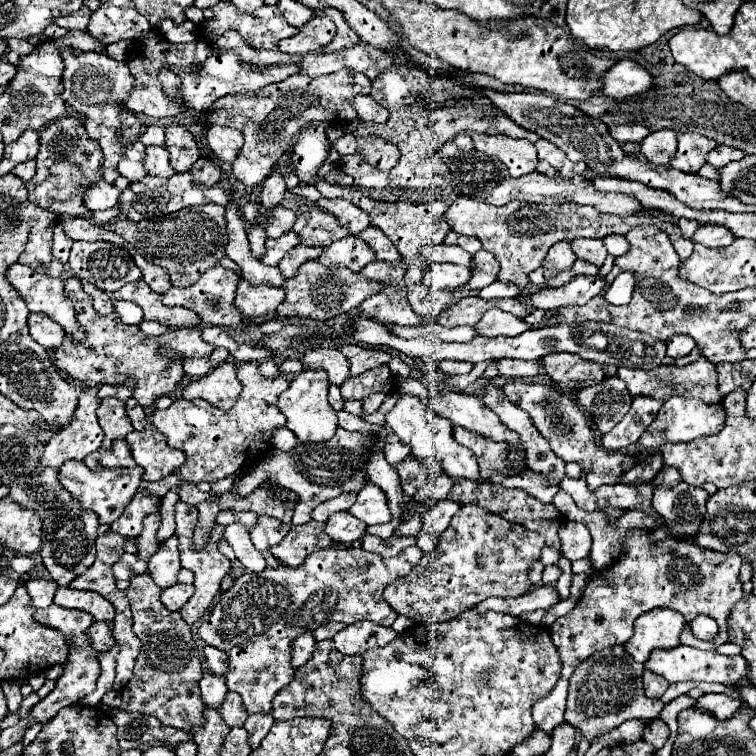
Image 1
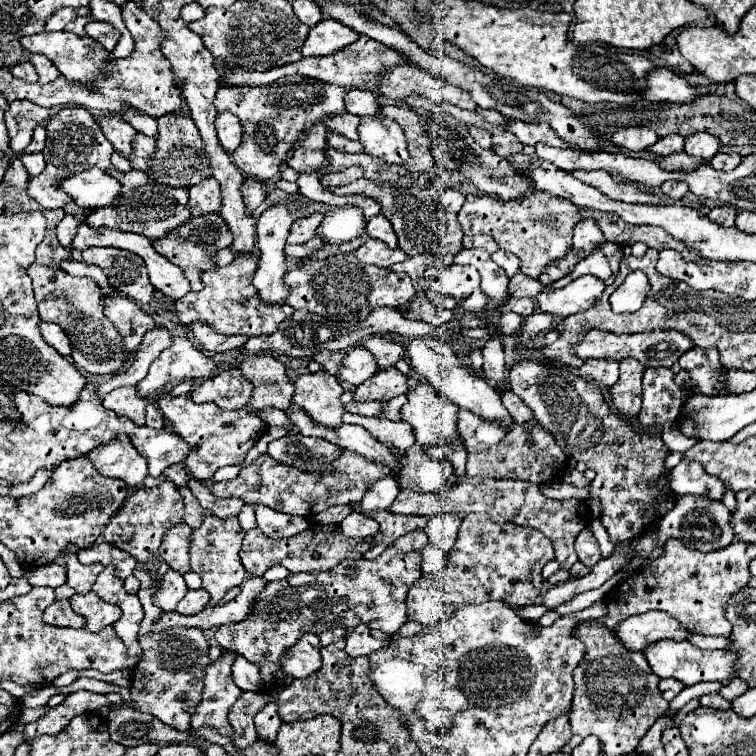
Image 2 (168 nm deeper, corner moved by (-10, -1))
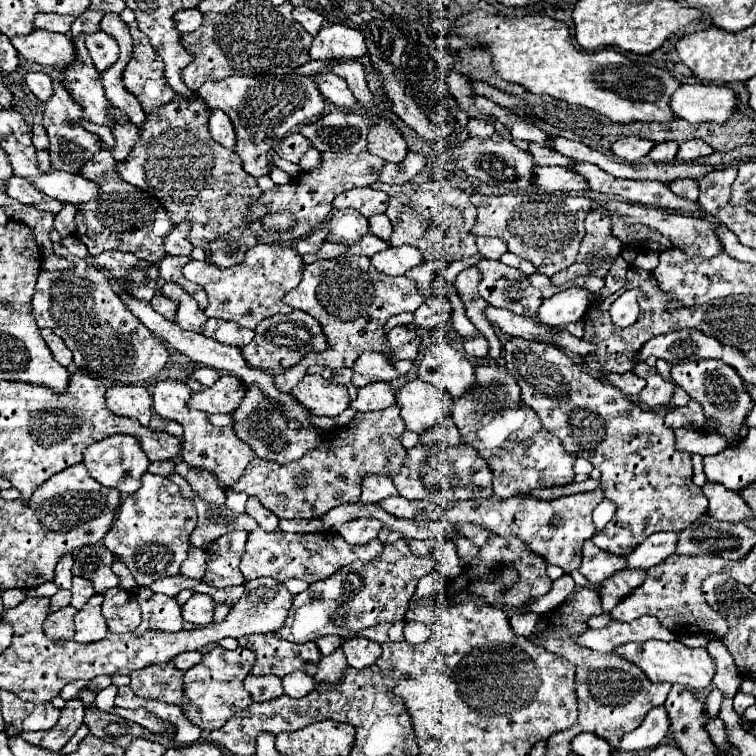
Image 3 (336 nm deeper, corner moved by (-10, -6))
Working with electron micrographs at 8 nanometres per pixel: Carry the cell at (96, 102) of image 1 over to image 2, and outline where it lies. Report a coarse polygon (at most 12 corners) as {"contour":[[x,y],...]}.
{"contour":[[69,31],[21,37],[69,81],[93,83],[107,51]]}

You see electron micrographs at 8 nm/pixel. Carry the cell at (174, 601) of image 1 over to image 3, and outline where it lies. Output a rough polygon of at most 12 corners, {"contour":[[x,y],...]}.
{"contour":[[193,594],[183,604],[183,620],[207,624],[215,602],[207,594]]}

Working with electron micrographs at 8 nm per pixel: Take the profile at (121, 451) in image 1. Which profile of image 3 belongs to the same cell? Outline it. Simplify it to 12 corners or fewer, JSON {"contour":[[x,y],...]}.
{"contour":[[127,434],[87,446],[91,478],[121,494],[139,490],[149,460]]}

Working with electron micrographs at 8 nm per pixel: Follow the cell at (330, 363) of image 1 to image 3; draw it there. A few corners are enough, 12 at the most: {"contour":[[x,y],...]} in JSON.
{"contour":[[365,352],[353,364],[353,386],[391,382],[399,374],[381,352]]}

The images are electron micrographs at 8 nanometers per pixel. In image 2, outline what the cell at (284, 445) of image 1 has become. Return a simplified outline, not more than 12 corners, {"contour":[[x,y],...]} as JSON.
{"contour":[[263,409],[259,417],[269,425],[291,425],[279,409]]}

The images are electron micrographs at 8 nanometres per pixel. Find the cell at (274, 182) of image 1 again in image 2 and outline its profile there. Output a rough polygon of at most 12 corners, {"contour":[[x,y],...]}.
{"contour":[[273,205],[257,219],[259,269],[253,285],[267,303],[283,303],[289,289],[285,241],[293,217]]}

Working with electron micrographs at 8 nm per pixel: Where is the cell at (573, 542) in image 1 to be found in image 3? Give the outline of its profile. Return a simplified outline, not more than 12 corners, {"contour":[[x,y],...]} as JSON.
{"contour":[[583,544],[579,570],[597,586],[623,566],[621,556]]}

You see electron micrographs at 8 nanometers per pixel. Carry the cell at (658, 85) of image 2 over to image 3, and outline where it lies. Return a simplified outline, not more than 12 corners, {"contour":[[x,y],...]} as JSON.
{"contour":[[681,84],[671,110],[687,122],[725,122],[727,86]]}

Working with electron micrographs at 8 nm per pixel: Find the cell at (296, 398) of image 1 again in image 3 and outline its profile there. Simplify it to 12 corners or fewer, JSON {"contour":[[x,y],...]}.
{"contour":[[305,376],[291,394],[315,416],[351,402],[345,386]]}

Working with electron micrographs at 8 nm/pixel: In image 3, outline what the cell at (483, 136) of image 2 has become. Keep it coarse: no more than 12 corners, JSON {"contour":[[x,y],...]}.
{"contour":[[469,120],[469,136],[487,140],[495,132],[485,120]]}

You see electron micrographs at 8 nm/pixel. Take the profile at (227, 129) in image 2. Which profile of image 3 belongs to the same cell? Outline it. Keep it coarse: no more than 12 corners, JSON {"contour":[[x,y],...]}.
{"contour":[[223,110],[209,116],[209,132],[221,146],[235,150],[237,134]]}

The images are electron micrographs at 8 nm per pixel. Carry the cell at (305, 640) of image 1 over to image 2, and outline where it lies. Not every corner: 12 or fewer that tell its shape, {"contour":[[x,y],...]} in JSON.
{"contour":[[307,633],[279,667],[295,679],[321,667],[319,637]]}

